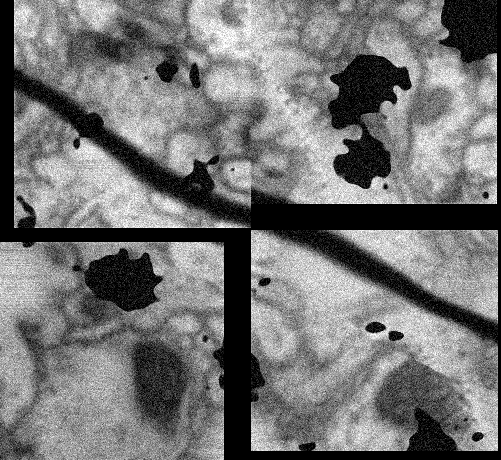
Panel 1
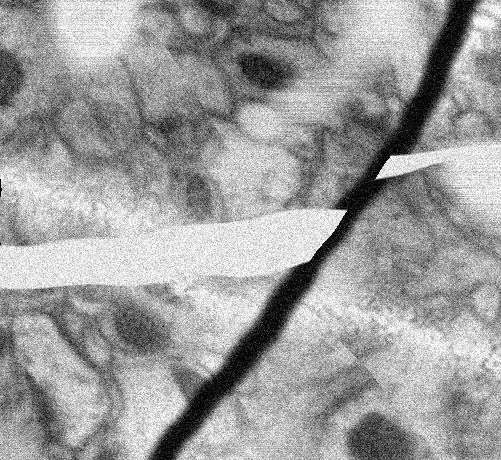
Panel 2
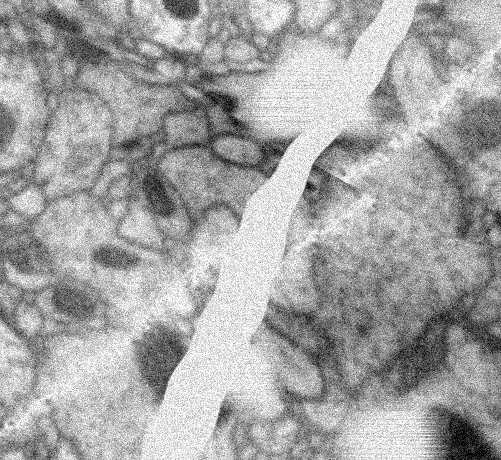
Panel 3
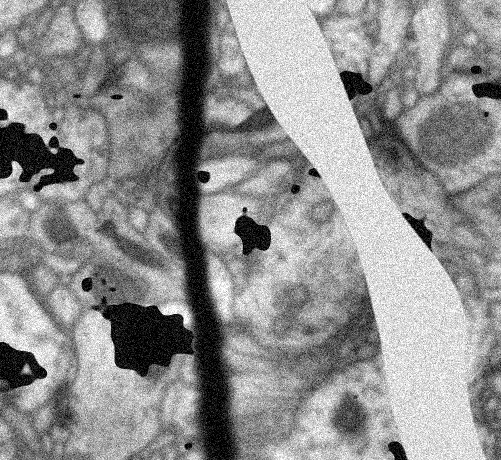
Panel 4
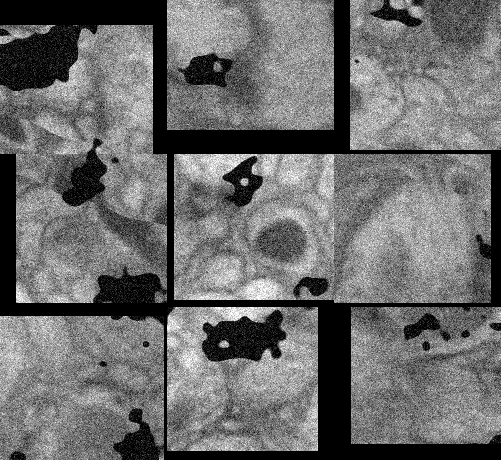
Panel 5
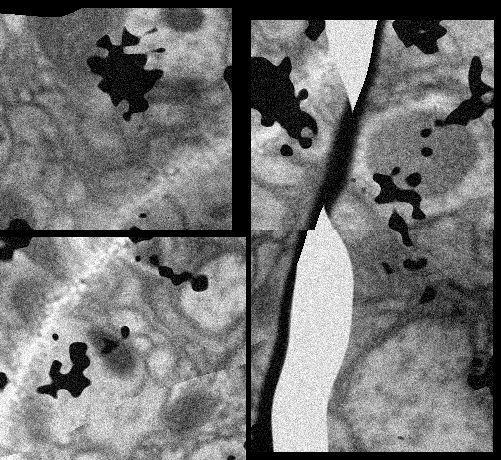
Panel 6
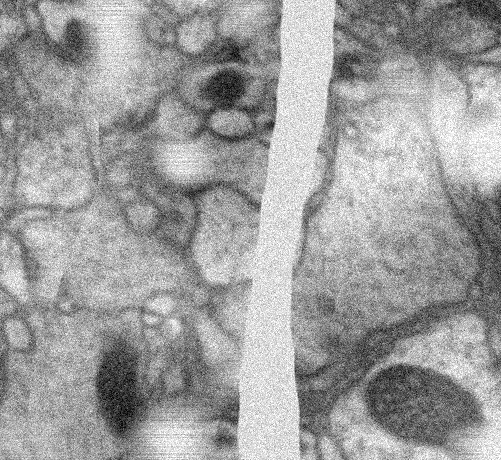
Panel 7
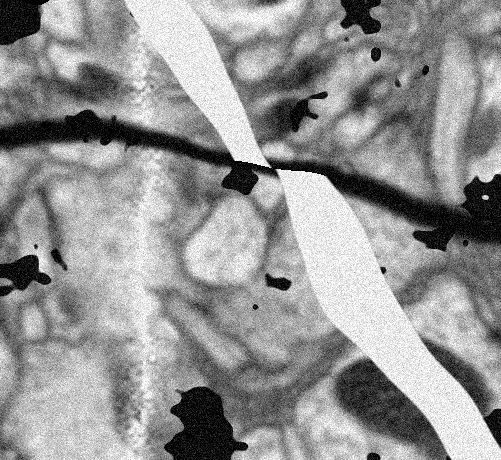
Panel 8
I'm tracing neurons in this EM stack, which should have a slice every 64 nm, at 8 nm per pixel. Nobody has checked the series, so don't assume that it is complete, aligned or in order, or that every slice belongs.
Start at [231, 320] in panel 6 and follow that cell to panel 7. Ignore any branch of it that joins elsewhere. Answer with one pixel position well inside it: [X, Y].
[235, 242]

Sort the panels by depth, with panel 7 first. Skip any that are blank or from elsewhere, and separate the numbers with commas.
7, 8, 1, 3, 2, 4, 5, 6

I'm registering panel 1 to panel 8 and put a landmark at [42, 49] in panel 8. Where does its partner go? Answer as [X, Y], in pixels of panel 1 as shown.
[72, 0]

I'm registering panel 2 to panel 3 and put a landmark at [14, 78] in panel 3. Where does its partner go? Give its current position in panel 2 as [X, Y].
[17, 29]

